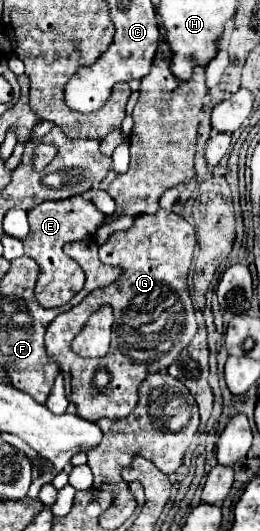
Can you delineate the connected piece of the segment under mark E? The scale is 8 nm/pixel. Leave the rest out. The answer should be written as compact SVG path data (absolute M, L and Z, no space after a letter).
M70 197L64 201L44 201L42 205L36 205L28 211L28 223L30 233L26 235L24 251L28 257L32 257L40 265L40 277L36 281L36 301L42 307L60 307L68 303L76 289L82 289L84 285L84 273L74 259L70 259L62 247L68 241L82 241L94 237L98 227L104 223L104 213L100 213L90 201L84 197Z

